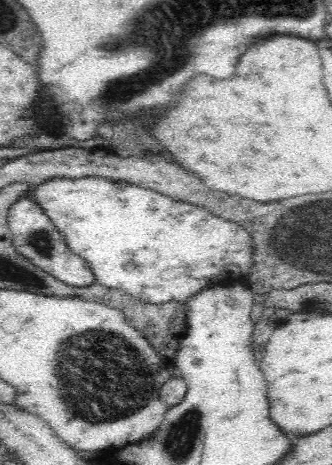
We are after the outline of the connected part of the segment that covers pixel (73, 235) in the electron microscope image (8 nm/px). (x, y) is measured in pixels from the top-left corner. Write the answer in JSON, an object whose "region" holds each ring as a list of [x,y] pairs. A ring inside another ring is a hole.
{"region":[[[98,177],[54,178],[40,184],[34,197],[66,239],[68,247],[90,265],[96,283],[106,287],[120,287],[132,297],[140,297],[140,301],[146,304],[188,301],[194,291],[199,291],[208,283],[222,285],[241,280],[246,283],[253,267],[250,234],[242,226],[221,217],[212,217],[210,212],[200,206],[170,199],[154,190]],[[160,275],[164,283],[150,283]]]}

